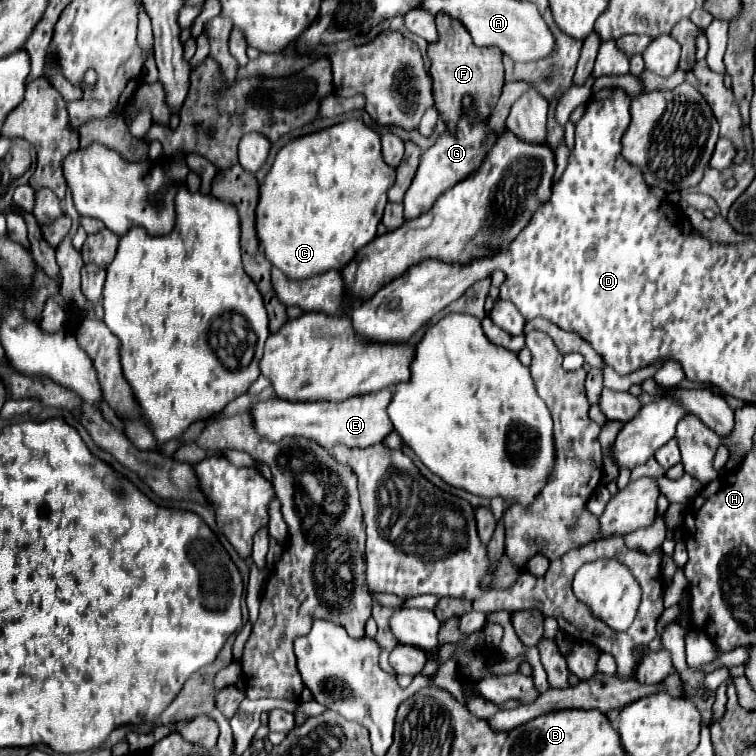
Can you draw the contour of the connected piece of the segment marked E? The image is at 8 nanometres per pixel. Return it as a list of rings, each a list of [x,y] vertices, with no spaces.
[[[382,389],[380,393],[368,393],[360,397],[350,397],[346,401],[284,401],[278,395],[256,403],[250,411],[254,429],[260,437],[268,441],[282,441],[284,437],[306,437],[326,451],[336,445],[344,447],[370,447],[382,443],[392,431],[392,423],[386,415],[386,407],[392,399],[392,389]]]

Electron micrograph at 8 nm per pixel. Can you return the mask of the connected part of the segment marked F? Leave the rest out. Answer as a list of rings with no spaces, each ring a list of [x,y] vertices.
[[[440,13],[440,17],[436,17],[436,29],[438,29],[438,41],[428,45],[428,59],[432,61],[430,77],[436,109],[444,117],[446,125],[452,127],[462,115],[462,97],[470,95],[476,103],[474,113],[478,117],[488,117],[496,107],[504,85],[504,67],[500,49],[496,47],[480,49],[478,45],[472,45],[468,29],[464,29],[464,25],[460,25],[460,21],[456,21],[454,17],[448,17],[448,13]]]

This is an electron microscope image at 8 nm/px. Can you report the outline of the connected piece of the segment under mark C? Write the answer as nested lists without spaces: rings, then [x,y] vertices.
[[[346,119],[328,129],[320,129],[292,139],[284,145],[260,185],[258,203],[258,237],[266,257],[286,277],[308,279],[328,269],[342,269],[360,247],[376,237],[376,227],[382,221],[388,203],[388,189],[396,181],[396,169],[382,159],[380,135],[362,119]]]

